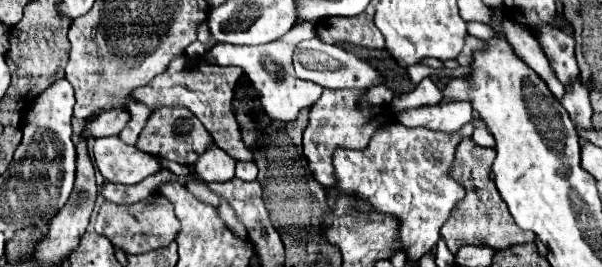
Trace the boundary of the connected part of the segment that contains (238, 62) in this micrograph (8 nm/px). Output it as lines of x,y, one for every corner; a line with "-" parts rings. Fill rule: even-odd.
300,22
286,36
274,40
272,44
264,44
264,46
216,44
208,50
206,62
218,64
218,66
240,66
244,70
244,74
252,80
254,88
260,92
260,100
262,100
266,116
272,120
290,122
290,120
296,120
300,108
312,106
322,94
322,88
318,88
316,84
300,80
294,74
294,66
292,66
292,54
294,54
296,44
302,40
314,38
314,36
316,36
316,24
314,22

